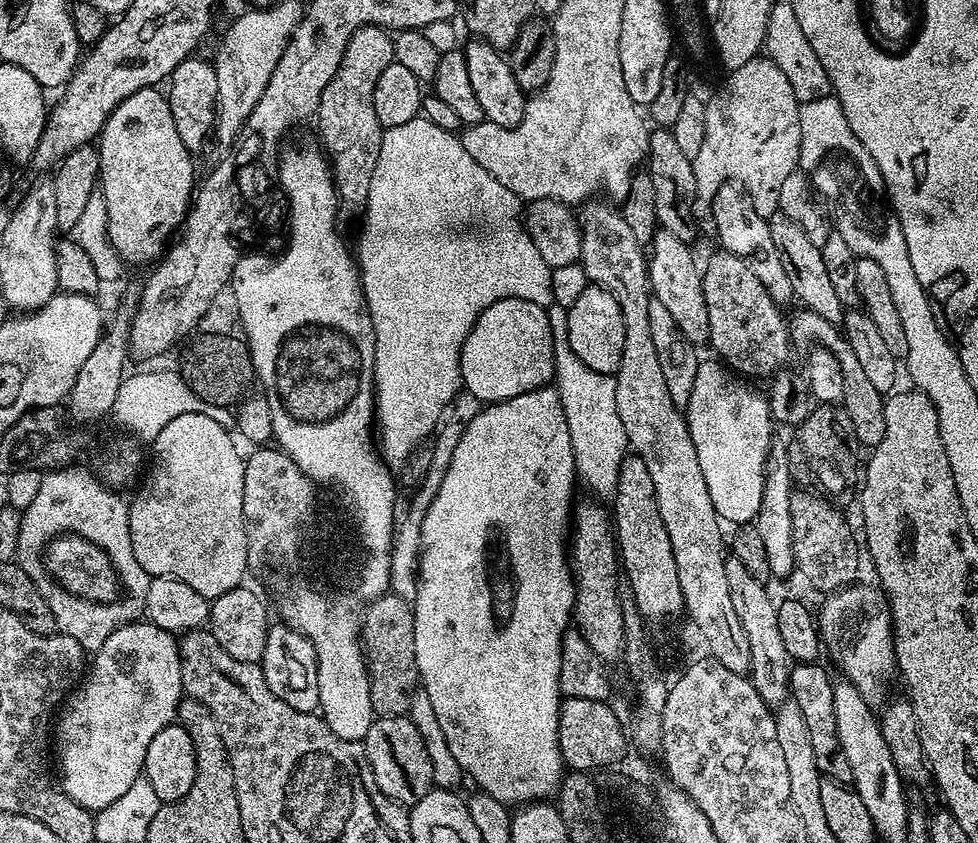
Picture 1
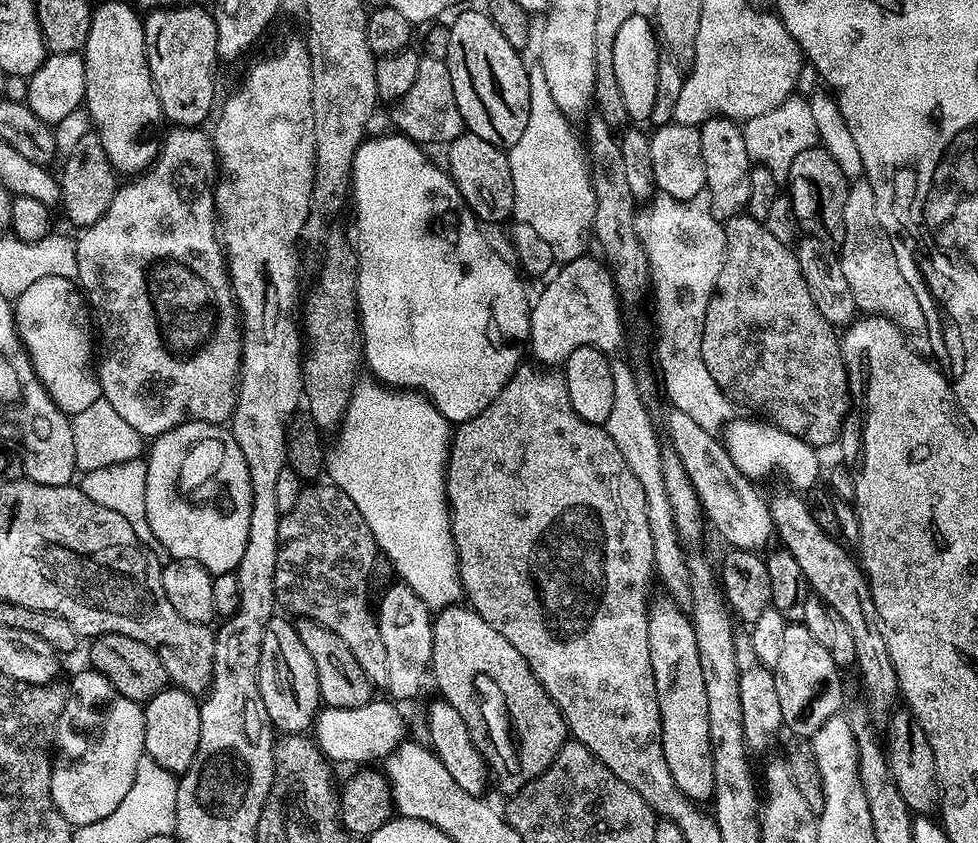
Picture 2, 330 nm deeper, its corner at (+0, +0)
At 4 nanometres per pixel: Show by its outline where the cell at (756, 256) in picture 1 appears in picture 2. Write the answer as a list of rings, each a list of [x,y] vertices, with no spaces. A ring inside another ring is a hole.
[[[714,115],[699,126],[702,138],[702,166],[706,166],[706,191],[712,199],[712,212],[721,218],[743,213],[750,198],[750,176],[754,161],[746,150],[746,142],[741,125],[725,116]]]

